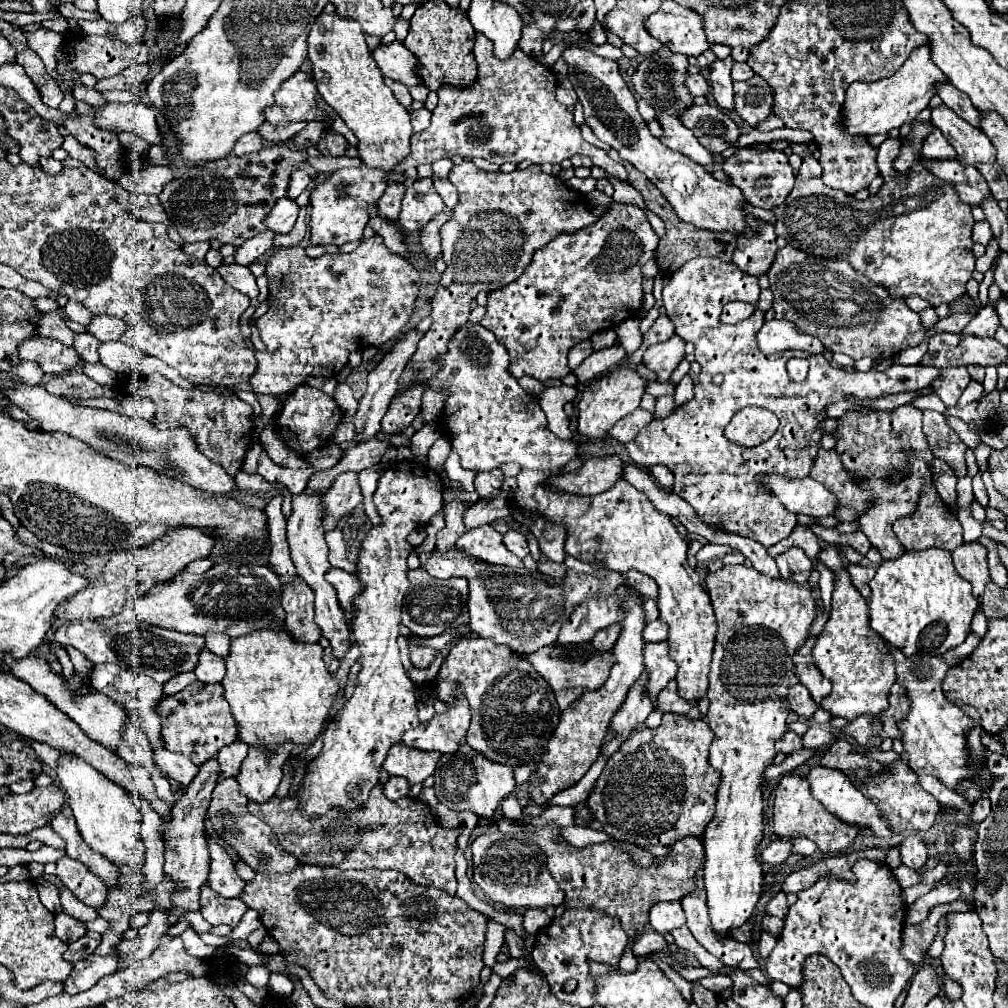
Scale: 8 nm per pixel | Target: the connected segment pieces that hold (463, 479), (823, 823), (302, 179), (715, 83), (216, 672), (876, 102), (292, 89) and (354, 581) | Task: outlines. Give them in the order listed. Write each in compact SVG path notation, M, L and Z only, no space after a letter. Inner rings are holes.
M454 451L448 455L444 467L446 467L446 473L450 475L452 481L461 483L463 488L468 492L475 491L474 475L476 475L477 472L470 471L470 469L464 469L464 467L460 465L460 459L458 459L458 455L456 455Z
M784 775L776 787L774 807L772 807L772 819L774 819L774 831L780 837L808 837L818 845L818 851L822 855L828 853L840 853L848 849L856 835L858 827L850 827L850 823L842 823L842 819L830 815L822 803L818 803L810 795L810 785L800 775Z
M298 169L298 171L294 171L294 175L292 175L292 179L290 179L290 187L288 187L288 193L286 193L286 197L290 197L290 199L296 199L308 185L310 185L310 175L306 173L306 171L302 171L302 169Z
M731 56L722 59L716 59L712 63L712 73L710 73L710 87L716 103L722 109L732 109L734 107L734 95L732 95L731 68L734 59Z
M202 649L202 655L198 655L198 667L194 669L194 673L196 673L196 679L202 683L220 683L226 675L226 667L222 657Z
M922 45L912 51L906 63L892 75L874 83L852 83L846 91L846 99L842 105L842 129L850 135L876 135L888 133L912 121L922 109L928 107L932 95L936 93L934 83L946 81L944 73L932 63L930 47Z
M296 71L290 79L284 81L288 89L278 89L278 99L274 105L270 105L264 111L264 119L278 127L278 125L290 125L298 121L330 121L330 117L316 107L316 85L310 75ZM282 97L282 99L280 99Z
M332 567L326 573L326 581L336 589L338 601L344 607L344 611L352 613L352 599L354 599L354 595L358 595L362 591L360 579L356 575L352 575L352 573L346 573L344 569Z

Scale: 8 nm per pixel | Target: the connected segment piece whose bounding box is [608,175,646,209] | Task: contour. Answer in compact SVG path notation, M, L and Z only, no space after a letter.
M608 175L608 181L610 181L612 187L614 187L614 195L612 195L614 201L620 201L620 203L634 203L634 205L646 209L642 195L640 195L632 185L628 185L628 183L622 181L622 179L614 179L614 175Z

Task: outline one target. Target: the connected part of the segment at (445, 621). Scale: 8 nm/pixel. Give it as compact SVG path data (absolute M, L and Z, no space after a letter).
M418 567L414 571L408 571L410 589L402 603L402 623L420 637L434 637L440 635L448 627L458 627L462 623L468 623L468 611L466 611L466 599L468 599L468 581L464 577L450 577L450 579L436 579L426 569Z

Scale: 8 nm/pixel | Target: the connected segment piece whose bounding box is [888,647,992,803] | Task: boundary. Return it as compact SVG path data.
M890 647L888 655L894 659L896 665L896 683L900 687L906 689L906 697L910 701L910 711L906 713L906 717L898 723L898 729L902 733L902 745L904 745L904 753L908 755L908 763L910 769L914 771L926 771L928 775L938 777L948 789L956 791L956 785L964 779L980 779L974 781L970 785L970 789L966 789L964 799L974 803L978 799L982 799L986 795L986 791L990 789L990 779L992 773L988 769L980 771L980 773L970 773L966 769L968 763L968 753L966 753L966 739L964 733L968 729L974 727L972 719L968 715L962 713L960 707L952 705L944 691L942 691L942 679L946 675L946 671L950 669L942 657L938 655L912 655L910 659L902 655L902 651Z

